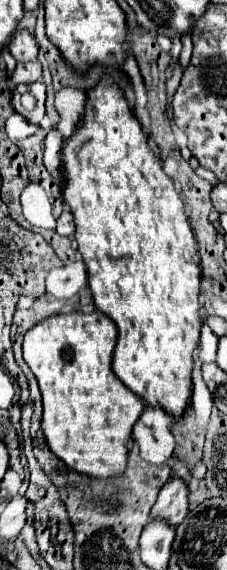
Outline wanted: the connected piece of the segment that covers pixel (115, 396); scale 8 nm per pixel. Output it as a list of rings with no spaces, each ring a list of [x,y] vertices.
[[[95,310],[91,314],[55,314],[23,336],[23,360],[35,374],[41,394],[43,394],[43,420],[41,428],[45,432],[51,452],[65,462],[71,470],[79,474],[89,474],[91,478],[119,478],[127,466],[127,442],[131,438],[131,428],[141,416],[145,404],[135,396],[113,372],[111,360],[117,344],[117,326],[109,316]]]

